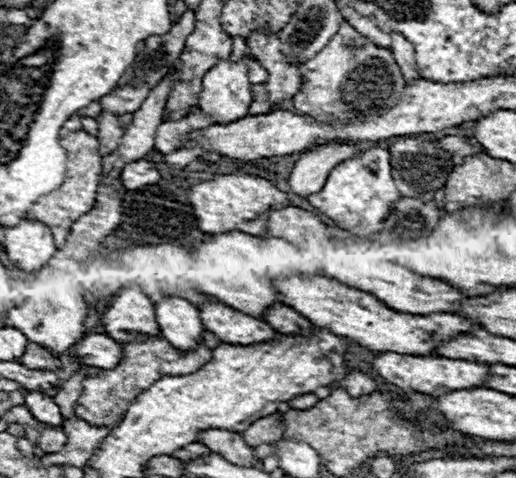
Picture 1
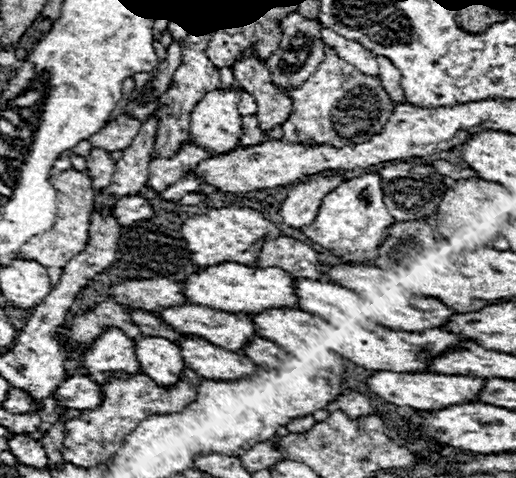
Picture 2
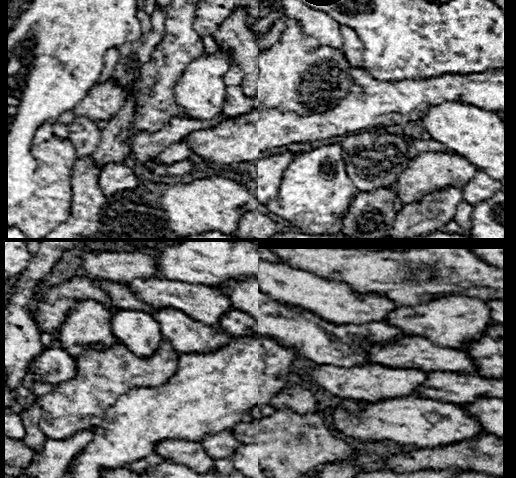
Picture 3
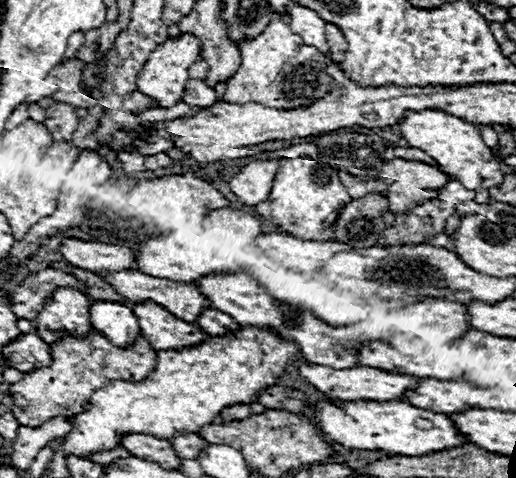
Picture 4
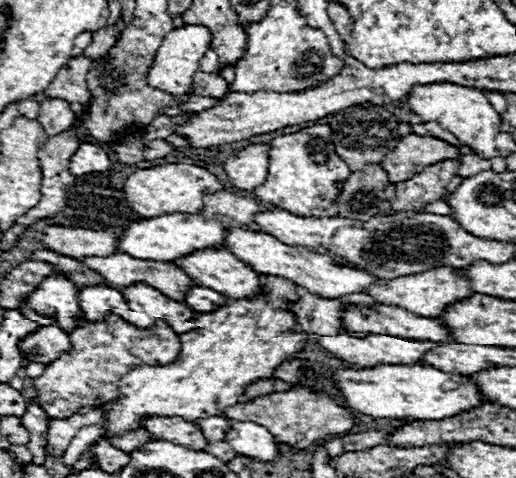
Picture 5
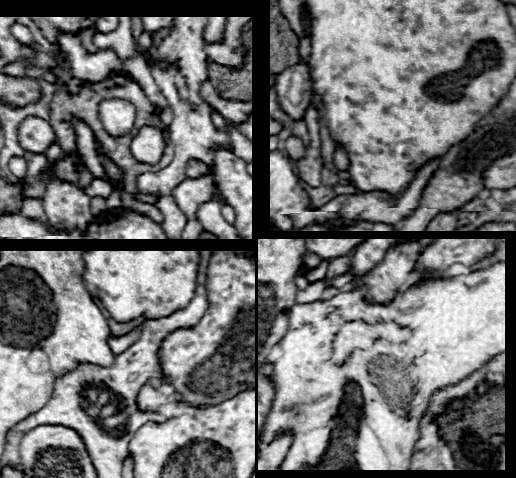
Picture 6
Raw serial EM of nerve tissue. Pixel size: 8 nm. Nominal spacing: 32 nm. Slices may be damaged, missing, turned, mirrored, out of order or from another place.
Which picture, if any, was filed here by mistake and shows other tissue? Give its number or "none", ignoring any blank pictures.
6

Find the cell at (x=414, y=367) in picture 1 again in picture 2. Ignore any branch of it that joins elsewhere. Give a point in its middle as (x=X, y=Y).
(x=424, y=391)

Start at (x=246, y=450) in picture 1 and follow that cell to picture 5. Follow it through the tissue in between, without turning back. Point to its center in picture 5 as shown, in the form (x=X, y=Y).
(x=171, y=429)

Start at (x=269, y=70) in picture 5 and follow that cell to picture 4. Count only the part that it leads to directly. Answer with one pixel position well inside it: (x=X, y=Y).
(x=277, y=70)

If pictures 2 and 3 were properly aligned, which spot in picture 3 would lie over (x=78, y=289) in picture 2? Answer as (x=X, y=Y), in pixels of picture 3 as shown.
(x=58, y=264)

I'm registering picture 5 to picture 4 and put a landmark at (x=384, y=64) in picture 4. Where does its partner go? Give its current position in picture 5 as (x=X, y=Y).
(x=390, y=43)

